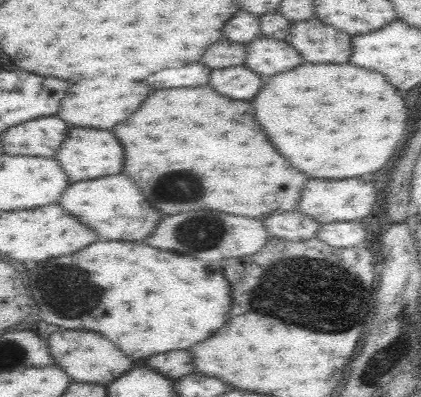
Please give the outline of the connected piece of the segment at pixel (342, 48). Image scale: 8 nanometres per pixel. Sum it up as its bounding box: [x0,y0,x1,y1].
[285,17,351,63]

